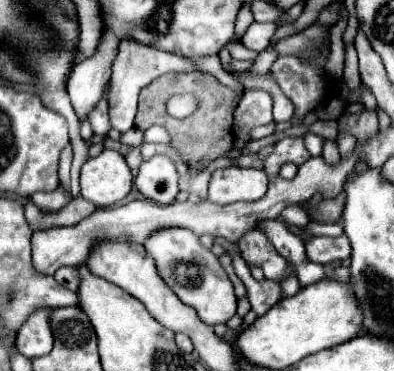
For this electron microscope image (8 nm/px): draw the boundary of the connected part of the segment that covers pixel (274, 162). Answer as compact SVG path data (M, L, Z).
M282 138L282 140L276 144L274 152L266 158L264 170L266 170L268 178L276 178L282 164L292 162L292 164L300 166L300 164L304 164L308 158L310 158L310 152L306 150L302 138Z

